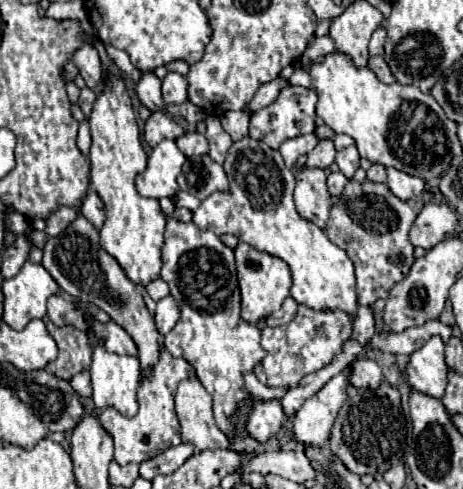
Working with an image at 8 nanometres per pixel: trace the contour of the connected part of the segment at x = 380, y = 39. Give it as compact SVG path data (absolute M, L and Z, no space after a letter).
M379 26L373 36L371 36L371 42L369 42L369 54L371 56L377 56L377 54L383 54L383 44L385 44L385 38L387 38L387 32L383 26Z

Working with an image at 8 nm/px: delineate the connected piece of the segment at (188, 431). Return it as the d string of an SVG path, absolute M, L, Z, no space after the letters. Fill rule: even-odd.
M197 376L185 378L175 392L175 412L181 422L183 442L191 442L195 452L207 448L229 448L227 436L215 428L211 394L199 384Z

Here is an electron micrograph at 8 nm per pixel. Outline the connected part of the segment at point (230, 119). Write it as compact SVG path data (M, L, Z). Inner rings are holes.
M245 110L239 112L225 112L221 116L221 124L227 130L227 134L233 138L233 142L239 142L247 136L249 128L249 114Z

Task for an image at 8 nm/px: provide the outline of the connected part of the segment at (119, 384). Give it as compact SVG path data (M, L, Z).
M103 344L95 346L93 364L91 364L91 384L93 384L93 402L97 408L115 408L127 418L135 416L139 380L141 380L141 368L137 358L111 354L103 348Z

